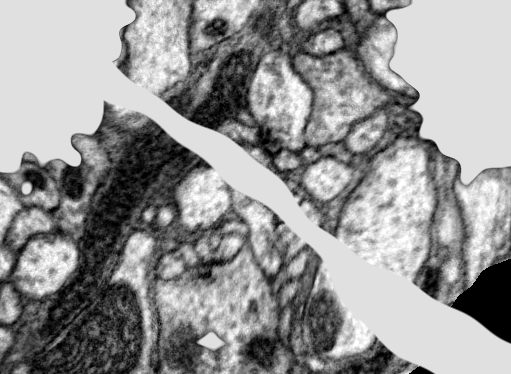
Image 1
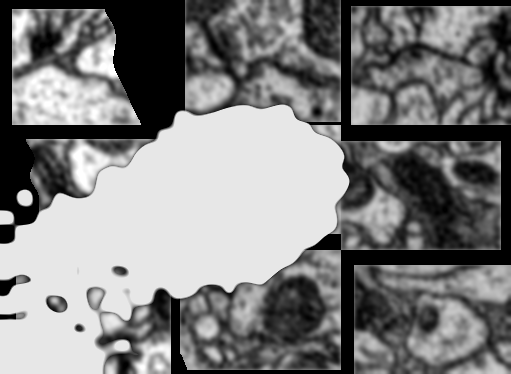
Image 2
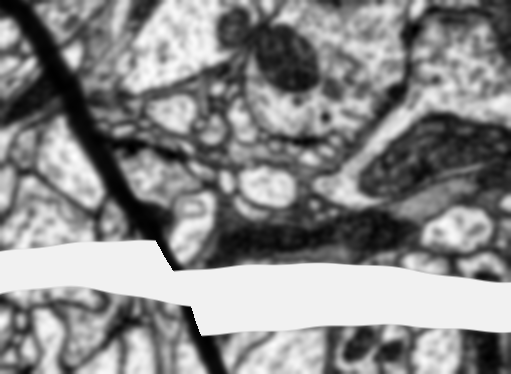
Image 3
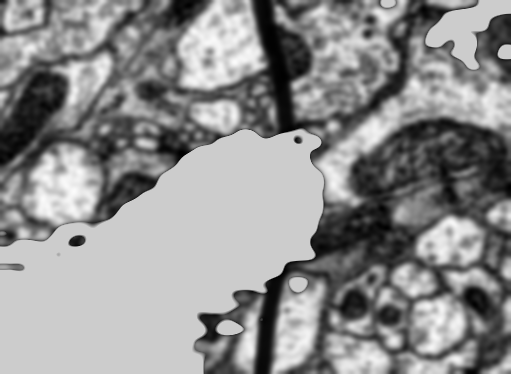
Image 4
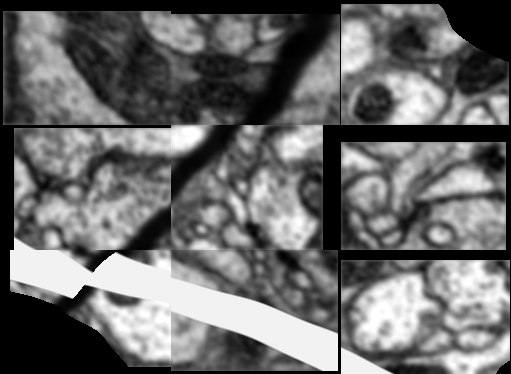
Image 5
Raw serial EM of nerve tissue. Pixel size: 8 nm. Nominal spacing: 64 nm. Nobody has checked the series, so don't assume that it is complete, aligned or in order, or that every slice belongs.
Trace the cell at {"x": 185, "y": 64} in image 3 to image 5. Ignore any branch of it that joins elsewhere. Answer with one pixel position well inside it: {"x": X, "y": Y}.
{"x": 147, "y": 316}

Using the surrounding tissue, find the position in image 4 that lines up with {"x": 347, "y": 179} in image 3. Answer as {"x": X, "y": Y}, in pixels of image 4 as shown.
{"x": 342, "y": 173}

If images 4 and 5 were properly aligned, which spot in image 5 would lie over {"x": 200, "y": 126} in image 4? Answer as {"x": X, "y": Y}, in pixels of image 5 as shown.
{"x": 250, "y": 259}

